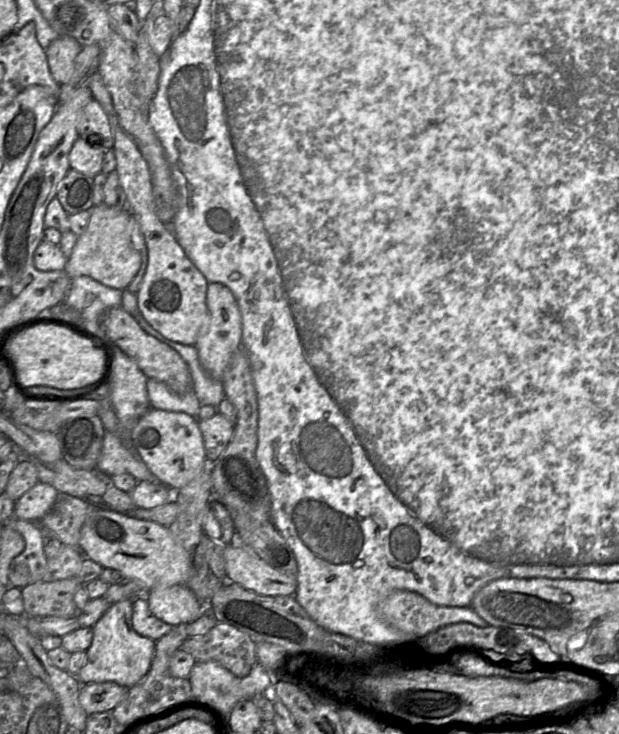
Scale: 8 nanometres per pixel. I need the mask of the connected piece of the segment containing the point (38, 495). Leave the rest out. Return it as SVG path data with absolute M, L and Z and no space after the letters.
M38 482L14 504L14 517L32 522L40 521L53 507L59 492L51 485Z

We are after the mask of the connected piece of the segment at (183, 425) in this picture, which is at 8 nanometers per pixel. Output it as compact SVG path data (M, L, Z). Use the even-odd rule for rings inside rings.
M150 409L134 427L132 440L148 469L172 490L180 490L191 482L207 460L198 419L183 412Z

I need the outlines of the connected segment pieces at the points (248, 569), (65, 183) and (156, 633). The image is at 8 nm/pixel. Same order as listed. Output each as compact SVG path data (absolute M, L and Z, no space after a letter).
M227 545L224 551L227 580L263 596L293 596L298 582L263 561L246 546Z
M70 169L58 187L56 198L67 214L75 214L92 209L93 190L93 177Z
M146 594L133 599L132 623L134 630L139 635L153 641L158 641L173 628L151 612Z

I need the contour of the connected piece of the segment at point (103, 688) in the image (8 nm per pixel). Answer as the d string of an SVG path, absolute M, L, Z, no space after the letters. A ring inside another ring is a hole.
M115 682L82 685L79 702L87 715L112 711L126 698L128 689Z

